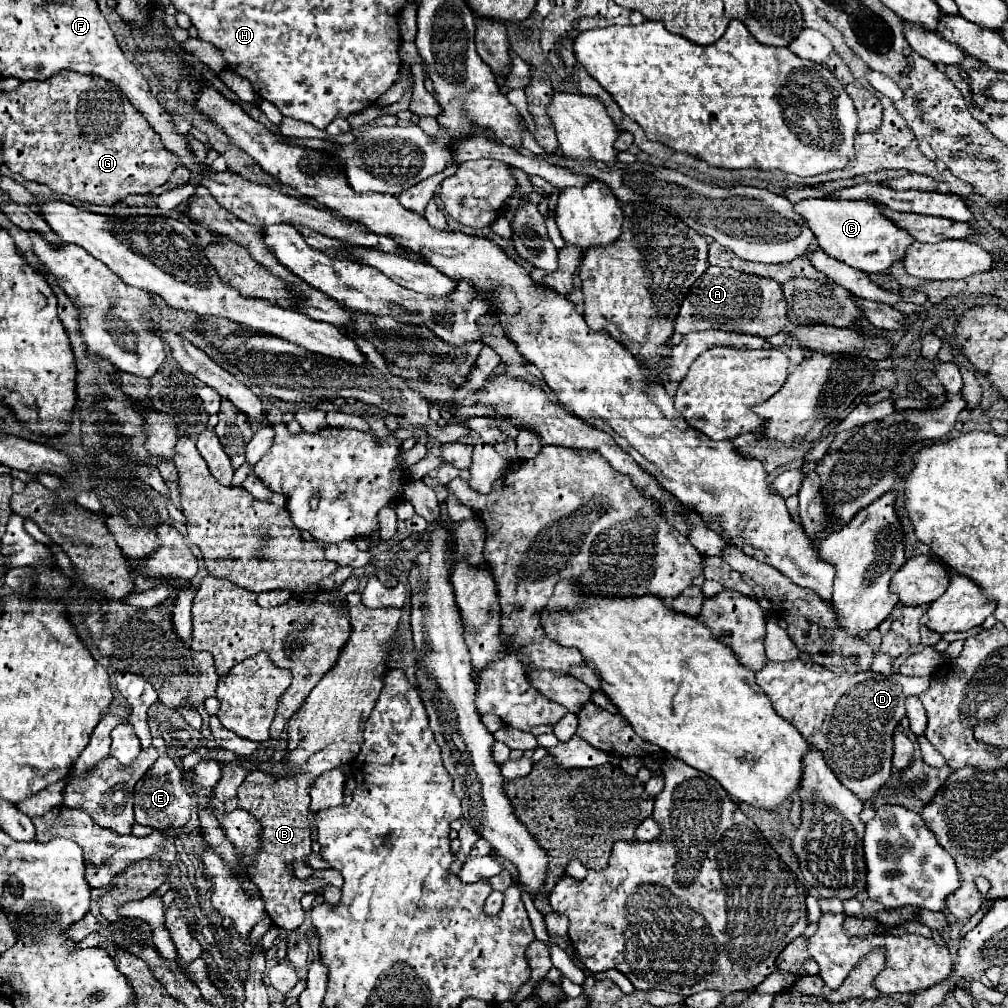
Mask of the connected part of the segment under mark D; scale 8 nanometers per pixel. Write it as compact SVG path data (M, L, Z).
M792 659L786 663L766 661L766 667L756 671L756 681L762 687L762 691L770 697L776 713L788 719L798 731L802 731L806 741L822 753L826 765L834 771L834 775L838 775L838 779L866 803L870 801L872 793L890 779L894 731L898 723L906 717L904 705L906 699L910 695L926 691L930 677L906 677L902 673L894 673L888 679L884 673L874 671L858 675L834 675L832 671L826 671L826 667L820 667L818 663Z

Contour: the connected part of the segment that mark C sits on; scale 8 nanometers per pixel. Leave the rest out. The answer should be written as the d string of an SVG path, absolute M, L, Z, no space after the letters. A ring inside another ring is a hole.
M804 199L794 205L796 213L800 213L816 235L816 243L824 249L826 255L858 269L864 273L882 273L894 265L894 261L902 261L906 249L916 241L912 235L884 219L882 209L868 199L858 201L836 201L836 199Z

